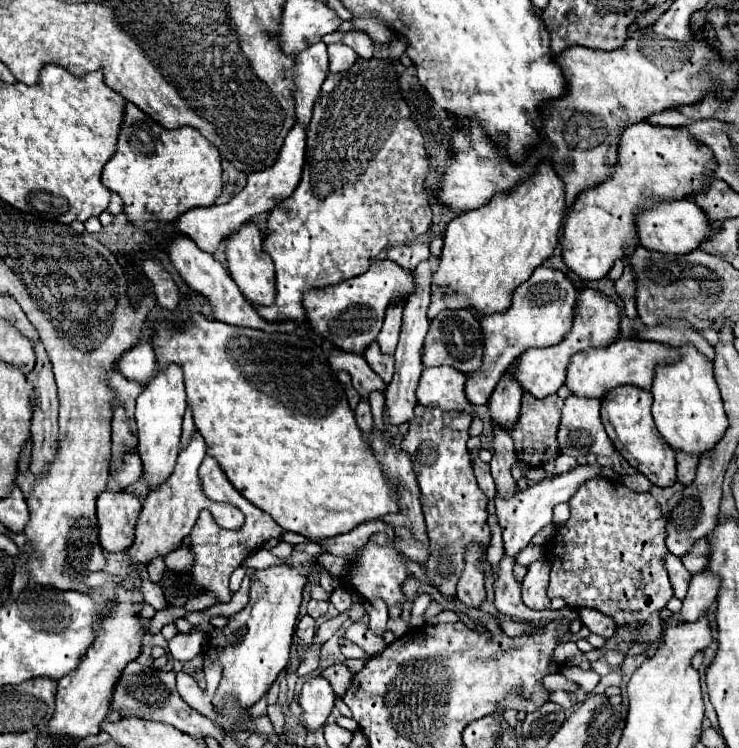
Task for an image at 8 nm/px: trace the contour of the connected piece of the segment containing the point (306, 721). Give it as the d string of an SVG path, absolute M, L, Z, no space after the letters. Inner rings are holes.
M310 678L304 682L298 706L302 710L302 726L308 732L316 732L324 726L334 706L334 690L324 678Z

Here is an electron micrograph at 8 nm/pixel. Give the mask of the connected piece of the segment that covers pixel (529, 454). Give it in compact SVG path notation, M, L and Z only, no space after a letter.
M530 394L522 396L522 410L520 410L520 418L514 424L514 428L510 430L510 436L514 440L516 446L516 456L520 462L528 464L528 466L540 466L548 460L554 460L558 456L558 442L556 442L556 430L560 424L560 410L562 410L564 400L558 398L556 394L548 396L548 398L534 398Z

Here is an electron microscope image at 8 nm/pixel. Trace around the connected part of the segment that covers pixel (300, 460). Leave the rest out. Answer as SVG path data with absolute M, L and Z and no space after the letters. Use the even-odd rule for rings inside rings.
M196 314L190 318L190 322L182 330L172 328L164 322L158 324L156 334L152 338L152 346L156 350L156 358L158 358L160 368L164 368L164 364L168 364L168 362L178 362L178 366L182 368L184 380L186 380L188 404L192 408L194 424L196 424L198 432L202 434L202 438L206 440L206 452L218 460L218 464L224 468L226 476L238 488L238 492L246 500L250 500L254 506L258 506L260 510L270 514L276 520L276 524L280 524L284 530L308 536L312 540L324 540L324 538L332 538L338 534L346 534L364 522L380 520L386 514L400 512L400 506L398 506L400 490L392 482L388 482L388 478L384 476L384 470L382 470L378 456L368 446L366 438L362 436L362 430L356 424L356 416L354 416L350 404L346 402L346 394L344 394L342 384L338 382L336 372L330 368L328 358L318 344L314 344L312 340L304 340L296 334L288 334L288 332L264 332L264 330L256 330L256 328L230 326L230 324L224 324L218 320L208 320L202 314Z

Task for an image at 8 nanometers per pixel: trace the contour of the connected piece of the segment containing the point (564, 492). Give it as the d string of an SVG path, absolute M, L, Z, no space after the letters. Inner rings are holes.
M578 466L570 472L558 474L552 480L542 480L536 486L530 486L526 490L520 490L518 496L514 496L514 500L498 500L498 496L494 498L496 504L496 516L498 516L498 524L502 528L502 538L504 538L504 554L510 558L516 558L518 552L522 552L528 544L530 538L540 532L542 528L546 528L548 524L552 524L552 510L558 502L568 502L570 496L576 492L576 488L580 484L584 484L586 480L598 476L598 468L596 466Z

